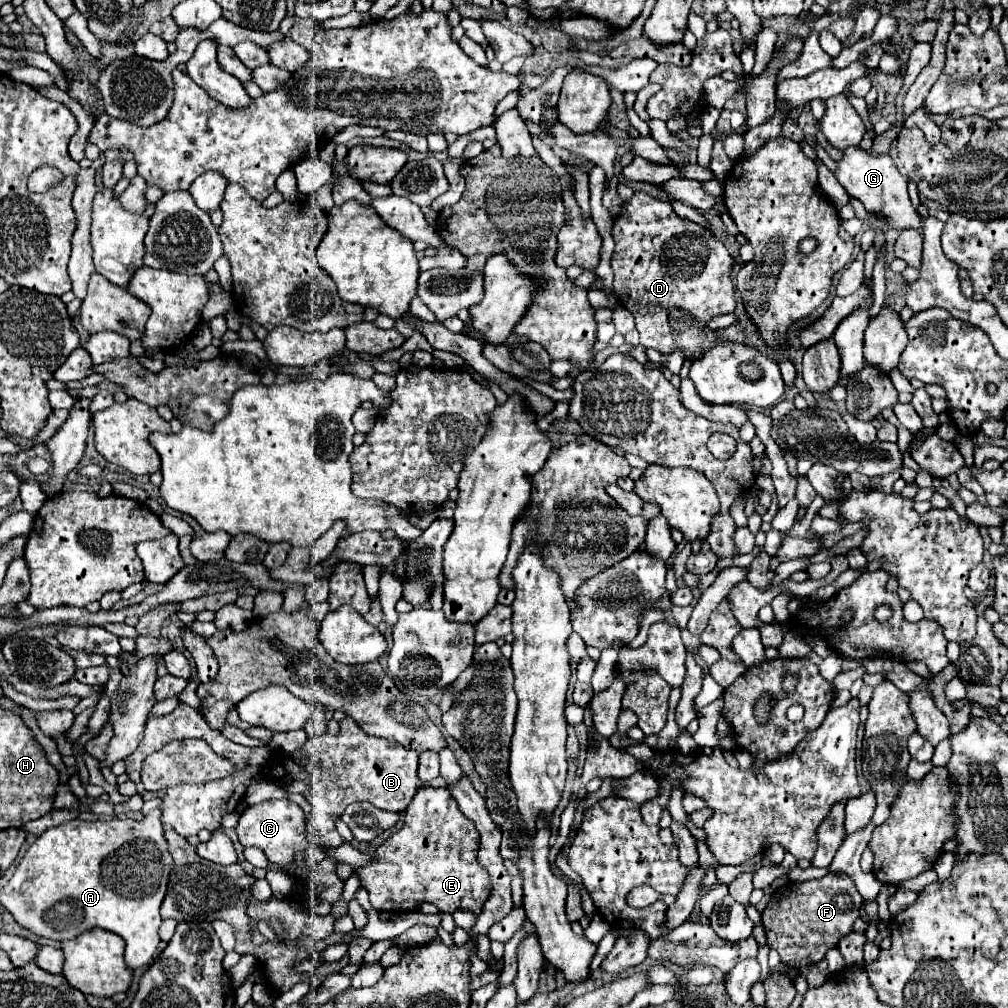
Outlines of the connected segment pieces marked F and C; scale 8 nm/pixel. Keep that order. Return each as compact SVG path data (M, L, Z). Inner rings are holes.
M828 873L822 879L804 883L786 883L776 889L762 913L766 939L790 969L802 969L824 959L826 951L836 949L840 939L848 935L858 919L862 895L854 881L842 873Z
M270 799L270 801L264 801L260 805L250 805L242 815L240 815L240 821L238 821L238 841L246 847L258 847L266 853L268 861L274 861L274 863L280 863L280 865L288 865L292 861L296 861L298 857L302 857L306 863L310 865L318 865L326 853L308 843L306 837L304 837L304 811L298 803L290 801L290 799Z

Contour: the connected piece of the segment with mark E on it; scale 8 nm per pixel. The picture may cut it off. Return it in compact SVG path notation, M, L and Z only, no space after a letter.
M424 785L416 791L412 803L404 811L404 825L394 835L390 835L378 849L370 853L370 863L366 867L358 867L356 875L360 883L370 893L370 903L378 911L388 913L408 913L420 909L424 903L434 903L442 913L456 913L456 911L472 911L474 915L482 913L482 905L490 897L492 883L486 869L476 859L480 835L476 827L460 813L454 797L448 793L446 787L432 787Z

